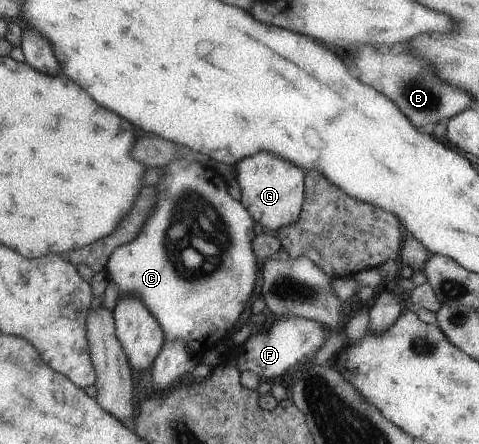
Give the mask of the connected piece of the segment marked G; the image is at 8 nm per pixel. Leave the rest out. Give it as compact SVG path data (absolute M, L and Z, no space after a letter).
M261 152L240 159L235 167L233 174L240 187L241 205L255 223L277 231L297 221L305 199L305 172L300 167L273 154Z

